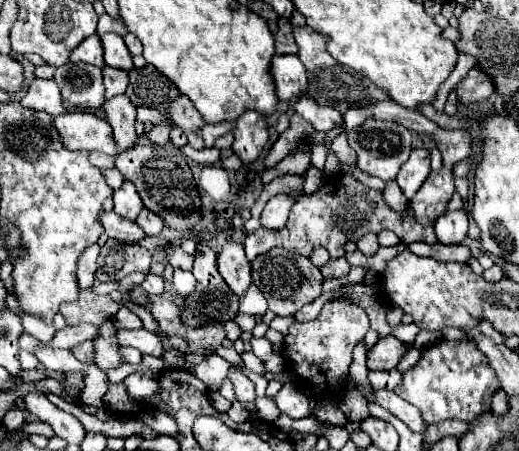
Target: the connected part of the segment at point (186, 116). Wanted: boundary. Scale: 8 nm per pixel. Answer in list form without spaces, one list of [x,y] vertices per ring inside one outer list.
[[[179,95],[171,105],[169,105],[169,115],[173,119],[175,125],[179,125],[185,133],[189,131],[199,131],[205,125],[205,119],[201,119],[199,111],[195,109],[195,105],[185,97]]]

